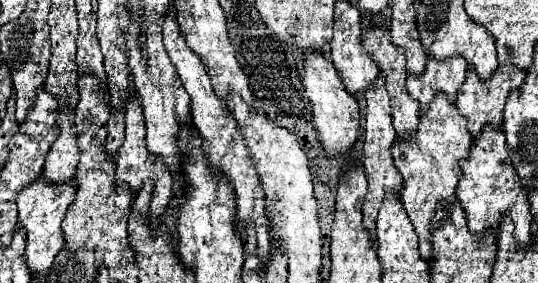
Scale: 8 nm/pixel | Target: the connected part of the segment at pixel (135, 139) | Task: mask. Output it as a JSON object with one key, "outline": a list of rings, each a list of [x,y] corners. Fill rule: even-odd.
{"outline":[[[129,97],[125,101],[125,139],[123,139],[123,145],[117,151],[115,177],[119,181],[131,185],[133,191],[137,191],[143,185],[145,179],[151,179],[155,183],[153,201],[151,201],[151,223],[157,223],[157,219],[165,213],[165,207],[169,205],[173,179],[171,179],[171,171],[167,169],[167,165],[163,165],[163,161],[159,161],[159,157],[151,157],[151,153],[147,151],[143,109],[141,109],[141,101],[137,97]]]}

